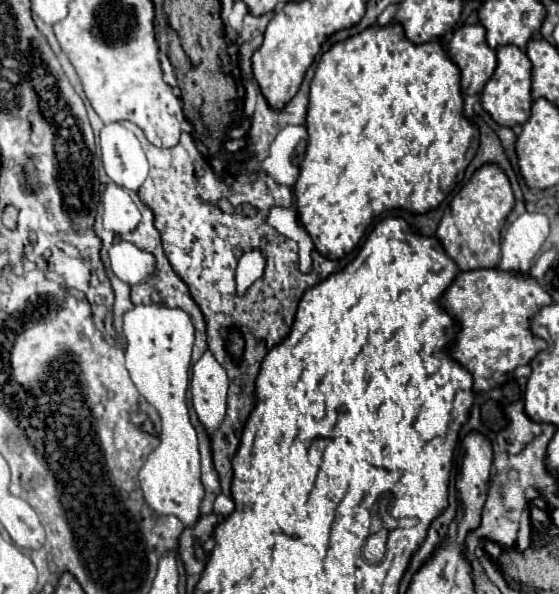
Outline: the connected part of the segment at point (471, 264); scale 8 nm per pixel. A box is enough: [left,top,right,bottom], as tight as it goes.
[437,164,515,272]

